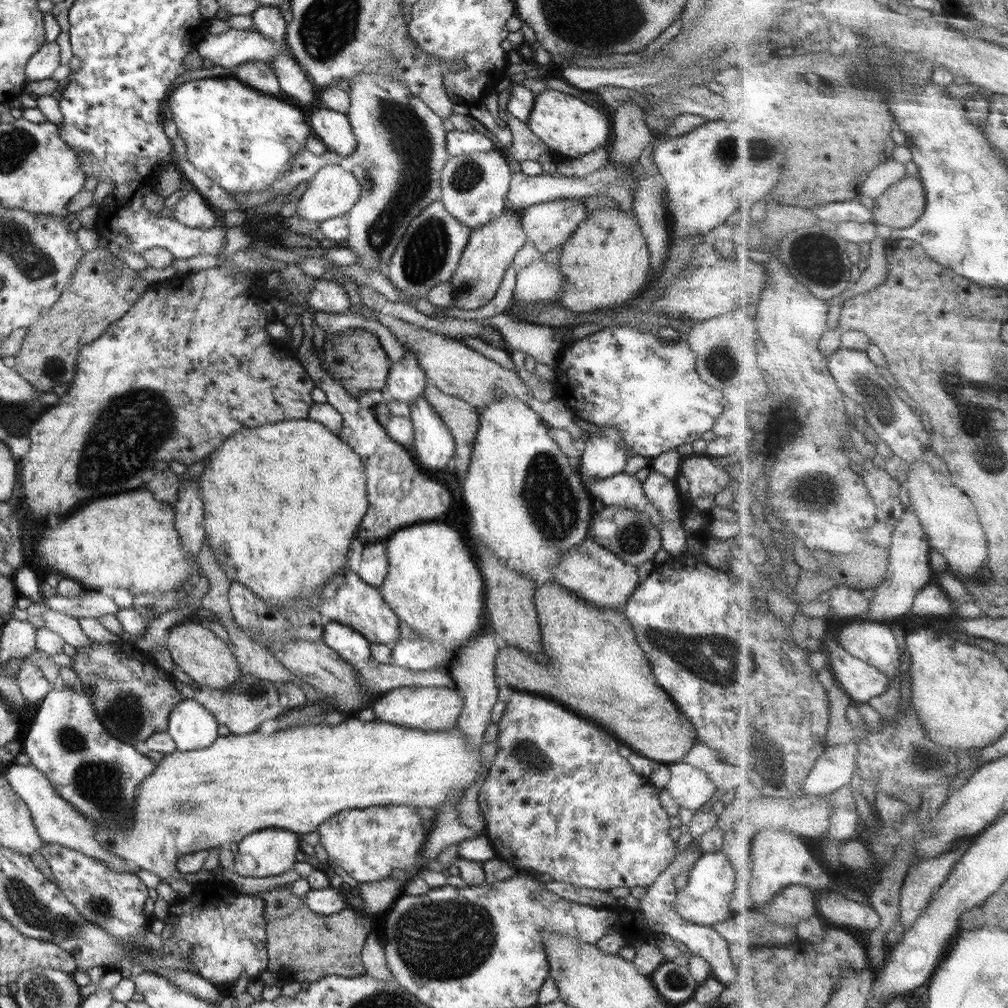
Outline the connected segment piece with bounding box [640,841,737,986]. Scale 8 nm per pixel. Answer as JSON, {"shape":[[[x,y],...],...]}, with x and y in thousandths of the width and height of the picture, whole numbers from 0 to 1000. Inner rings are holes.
{"shape":[[[691,834],[687,835],[677,845],[673,846],[668,855],[663,859],[662,863],[659,863],[653,872],[641,881],[641,887],[637,889],[635,895],[636,907],[640,909],[640,920],[646,926],[657,926],[657,929],[665,929],[669,934],[677,935],[685,941],[685,944],[695,948],[705,958],[705,968],[712,974],[715,974],[719,978],[726,976],[731,971],[731,962],[725,946],[723,943],[723,937],[725,934],[724,927],[721,922],[694,919],[694,917],[688,917],[689,915],[678,912],[671,907],[669,903],[669,894],[671,894],[672,883],[669,879],[669,872],[679,866],[680,864],[686,864],[690,854],[697,847],[697,843]]]}

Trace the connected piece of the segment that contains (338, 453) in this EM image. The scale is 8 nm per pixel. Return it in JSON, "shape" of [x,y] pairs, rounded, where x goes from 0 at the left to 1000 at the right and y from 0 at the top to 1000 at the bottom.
{"shape":[[[308,416],[286,417],[246,425],[222,436],[215,446],[209,449],[208,458],[204,460],[202,467],[197,473],[198,494],[201,498],[202,518],[200,523],[203,527],[203,538],[209,542],[211,553],[217,563],[226,570],[230,576],[237,577],[253,590],[256,590],[262,597],[281,602],[289,600],[299,593],[307,595],[312,600],[316,590],[316,585],[326,578],[327,572],[331,569],[339,569],[345,563],[343,550],[349,534],[357,526],[355,520],[359,520],[359,514],[363,512],[366,498],[364,494],[364,472],[357,452],[341,440],[335,430],[330,430],[325,425]]]}

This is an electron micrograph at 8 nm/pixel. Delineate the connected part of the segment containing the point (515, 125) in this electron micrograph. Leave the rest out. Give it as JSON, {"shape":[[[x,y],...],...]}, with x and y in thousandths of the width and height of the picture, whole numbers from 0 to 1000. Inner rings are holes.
{"shape":[[[503,109],[502,113],[505,117],[503,125],[506,127],[509,137],[508,144],[501,147],[502,156],[505,157],[506,153],[514,161],[522,158],[536,159],[536,156],[544,150],[540,141],[535,139],[522,121],[510,117]]]}

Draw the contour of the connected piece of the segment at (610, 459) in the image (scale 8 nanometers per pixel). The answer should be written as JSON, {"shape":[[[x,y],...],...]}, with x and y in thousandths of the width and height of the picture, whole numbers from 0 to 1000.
{"shape":[[[597,425],[595,433],[587,429],[580,439],[576,455],[579,476],[600,475],[619,469],[624,456],[624,442],[613,425]]]}

